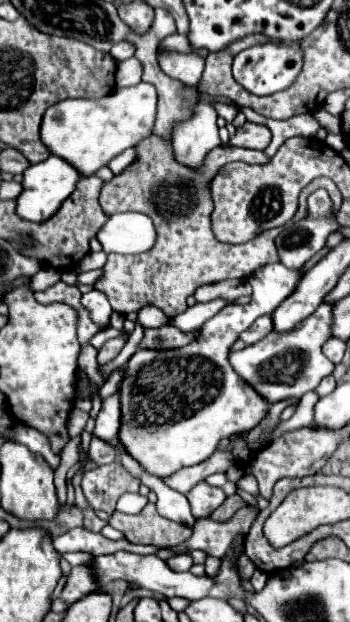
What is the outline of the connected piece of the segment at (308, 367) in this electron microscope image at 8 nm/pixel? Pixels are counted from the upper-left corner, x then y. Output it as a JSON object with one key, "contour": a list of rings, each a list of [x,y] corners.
{"contour":[[[321,304],[307,320],[287,334],[269,332],[253,346],[245,346],[239,352],[229,354],[233,370],[255,388],[255,392],[267,402],[275,404],[287,398],[301,398],[305,392],[315,390],[319,382],[333,372],[333,364],[323,356],[321,346],[331,338],[331,306]]]}

